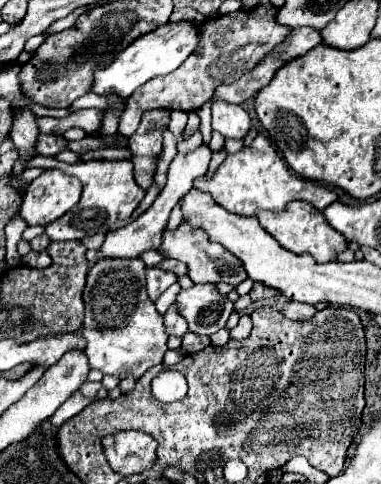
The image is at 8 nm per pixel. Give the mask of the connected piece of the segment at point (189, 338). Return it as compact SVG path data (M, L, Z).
M187 332L187 334L183 336L183 346L181 346L181 350L183 350L185 354L191 354L191 352L197 352L197 350L207 348L209 344L211 344L209 336L199 336L199 334Z

